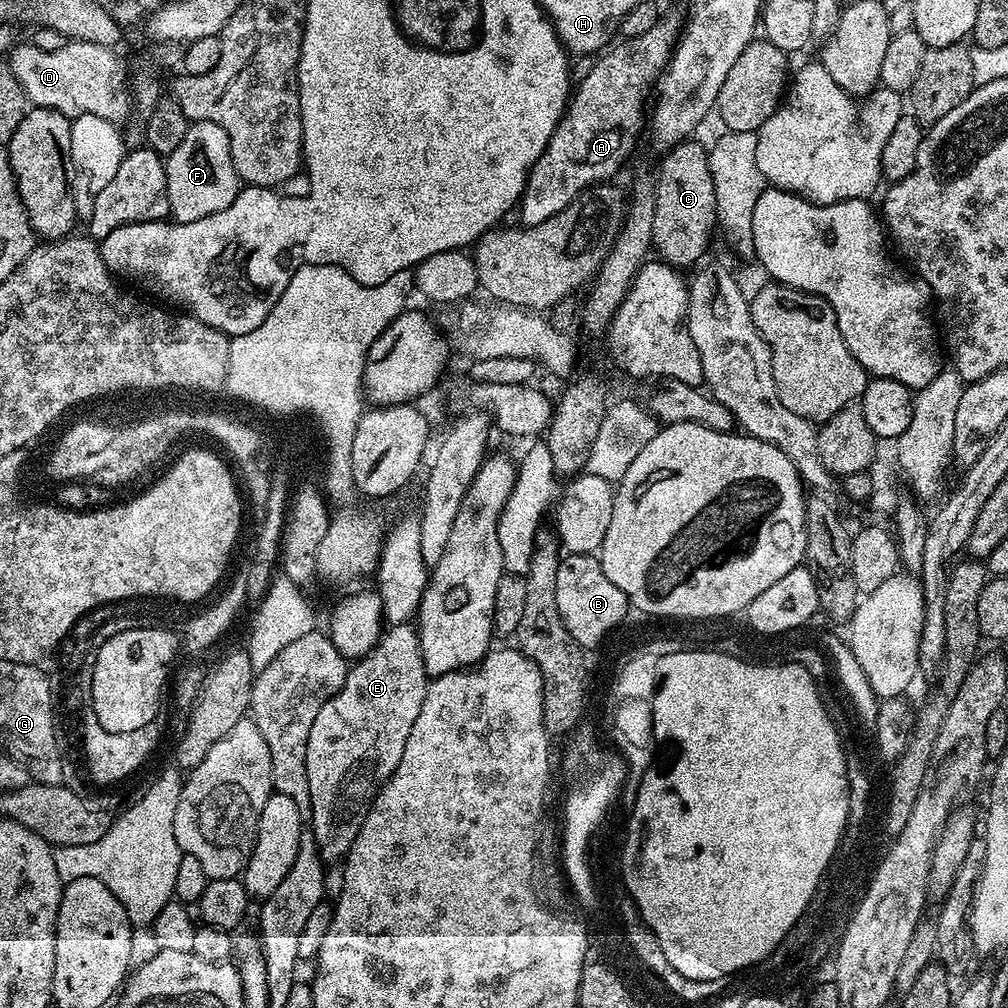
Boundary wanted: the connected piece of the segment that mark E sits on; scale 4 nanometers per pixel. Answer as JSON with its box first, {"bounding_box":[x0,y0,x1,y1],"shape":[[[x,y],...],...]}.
{"bounding_box":[306,623,430,865],"shape":[[[411,623],[391,626],[381,635],[366,655],[357,659],[348,669],[348,677],[338,690],[318,710],[314,726],[310,726],[310,738],[306,742],[306,782],[310,786],[312,828],[310,834],[316,840],[321,861],[325,865],[343,861],[347,857],[354,838],[358,838],[362,822],[380,788],[391,778],[402,750],[406,750],[406,738],[410,738],[410,726],[422,710],[422,698],[430,683],[428,671],[422,662],[422,650]]]}

